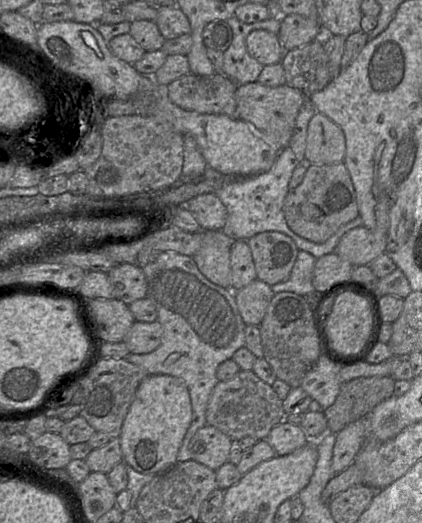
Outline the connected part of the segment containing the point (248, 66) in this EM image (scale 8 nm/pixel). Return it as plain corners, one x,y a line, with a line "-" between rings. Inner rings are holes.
235,16
226,21
232,28
233,40
223,52
224,62
221,73
237,85
258,81
264,65
251,57
246,47
246,38
255,30
255,23
244,23

